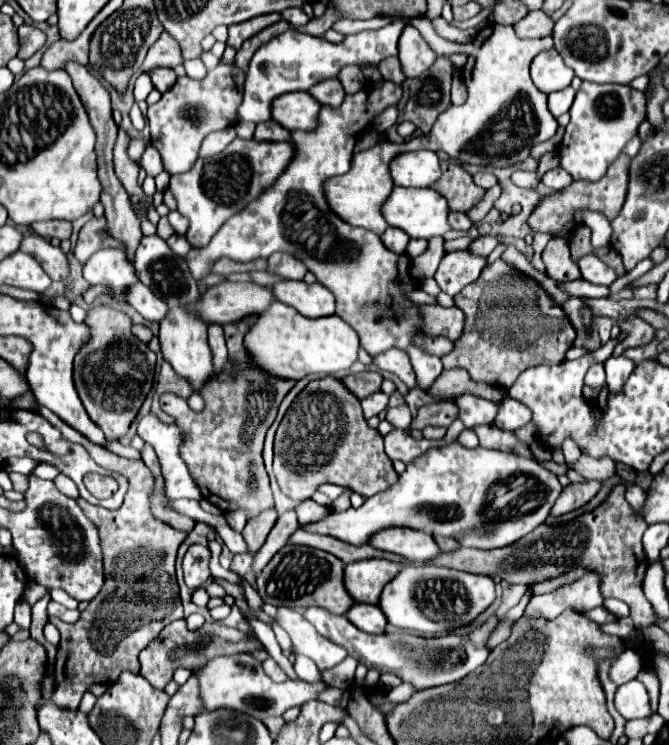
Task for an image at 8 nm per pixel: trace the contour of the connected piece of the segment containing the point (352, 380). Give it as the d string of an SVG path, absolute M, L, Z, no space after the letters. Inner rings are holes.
M364 370L358 374L348 374L342 382L344 382L344 386L348 386L348 390L352 390L352 394L356 394L358 400L362 400L380 390L382 376L374 370Z

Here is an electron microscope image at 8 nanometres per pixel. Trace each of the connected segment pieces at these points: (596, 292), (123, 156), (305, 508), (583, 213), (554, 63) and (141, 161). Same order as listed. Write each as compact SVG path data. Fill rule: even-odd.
M586 280L566 282L564 290L570 292L572 296L578 296L578 298L608 298L610 296L608 286L596 286L596 284L590 284Z
M118 130L118 140L116 140L116 146L114 146L114 168L116 168L116 176L120 178L120 182L124 184L126 192L130 196L140 196L140 202L146 202L148 198L142 192L142 188L138 186L138 182L136 182L140 168L128 158L126 146L128 146L128 134L124 130Z
M304 500L304 502L300 502L300 504L296 506L296 514L298 514L298 522L300 522L300 526L320 522L320 520L326 518L328 512L330 512L330 508L320 506L320 504L316 504L314 500Z
M576 210L574 220L580 224L586 224L592 230L592 246L602 248L610 244L612 238L612 222L604 218L604 214L592 212L592 210Z
M552 48L548 52L540 52L532 60L530 76L538 86L538 90L542 90L544 94L550 94L556 90L564 90L572 82L574 70L568 68L560 58L560 54Z
M148 144L148 148L144 150L144 154L138 158L138 166L146 170L148 176L158 176L164 168L162 168L162 158L160 158L160 152L156 148L152 148Z

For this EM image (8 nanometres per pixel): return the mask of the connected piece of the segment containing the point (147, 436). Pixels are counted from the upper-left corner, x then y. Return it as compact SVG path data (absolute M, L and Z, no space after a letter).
M150 412L140 418L138 436L148 442L158 454L166 480L166 496L170 500L202 500L202 494L194 484L186 462L180 458L180 446L186 442L186 434L176 424L164 424L156 414Z

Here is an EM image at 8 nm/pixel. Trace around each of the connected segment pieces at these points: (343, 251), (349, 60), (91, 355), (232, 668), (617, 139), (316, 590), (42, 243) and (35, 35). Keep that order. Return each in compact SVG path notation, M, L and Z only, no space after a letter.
M380 82L372 90L360 90L358 94L346 96L338 110L324 106L320 110L320 122L316 130L292 132L292 140L296 142L296 158L284 170L280 180L276 180L270 190L248 204L242 214L232 216L212 236L208 246L192 248L186 256L186 262L192 276L200 280L210 272L212 262L222 256L236 262L252 262L256 258L268 258L274 252L292 254L316 276L322 286L326 286L336 296L336 314L358 332L362 348L370 356L382 354L390 348L404 350L410 356L418 386L428 390L428 386L442 372L442 360L414 344L414 336L422 334L422 312L420 306L410 302L406 296L406 292L418 288L410 276L410 258L392 254L374 232L352 228L340 220L340 216L330 210L324 196L324 182L350 170L352 148L358 130L370 128L374 116L384 108L398 104L400 96L400 86L392 82Z
M392 22L380 30L364 30L358 34L350 34L338 44L310 34L302 34L294 28L286 30L284 34L272 38L268 44L262 44L256 50L246 76L244 100L240 104L238 118L254 124L268 122L270 118L266 116L270 116L270 106L274 98L278 98L280 94L310 90L314 84L322 80L338 78L344 66L368 68L368 66L378 66L378 62L388 56L398 56L398 38L402 34L402 28L404 28L402 22Z
M100 304L86 314L90 340L74 358L74 384L90 420L102 428L106 438L126 434L152 388L156 354L132 332L132 320L108 304Z
M234 654L234 656L218 656L212 658L208 664L192 672L200 682L200 700L206 710L240 710L248 716L266 720L270 716L282 716L292 706L302 706L308 700L316 698L318 692L326 688L326 684L308 684L308 682L292 682L286 680L284 684L272 682L266 676L262 662L258 662L252 654Z
M582 82L570 108L570 124L558 148L560 168L574 180L598 180L606 168L622 154L624 146L638 136L638 126L646 120L646 94L622 84Z
M284 546L264 566L256 578L256 586L262 600L278 608L286 606L292 610L302 610L308 606L320 606L332 614L346 614L354 604L354 598L344 586L344 562L324 550L308 546Z
M38 234L26 236L20 250L34 256L52 280L62 282L68 278L68 274L70 274L68 256L58 246L52 246L48 240L40 238Z
M22 24L18 28L18 36L20 36L18 58L22 58L22 60L28 60L46 42L46 34L42 30L38 30L36 26L30 26L30 24Z

